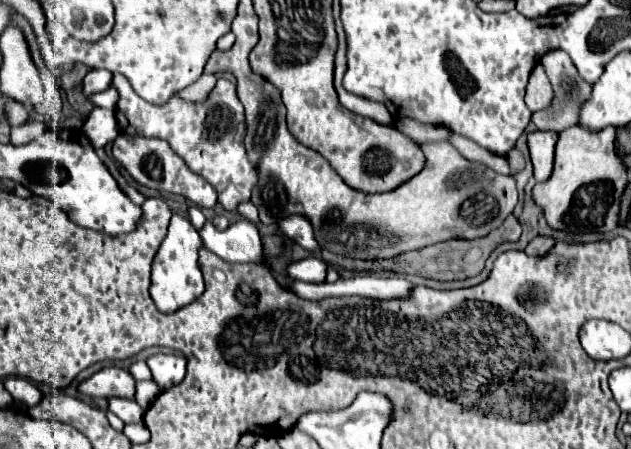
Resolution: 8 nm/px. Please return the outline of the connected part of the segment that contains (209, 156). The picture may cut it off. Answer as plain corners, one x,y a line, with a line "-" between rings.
114,74
112,84
118,90
116,120
119,133
164,138
174,150
178,150
180,158
190,166
192,172
202,174
202,178
216,188
218,202
230,212
234,212
240,202
250,198
258,180
258,168
248,160
246,154
244,106
238,100
236,86
230,80
220,78
206,102
196,104
172,96
164,106
154,106
142,100
132,90
130,82
120,74

